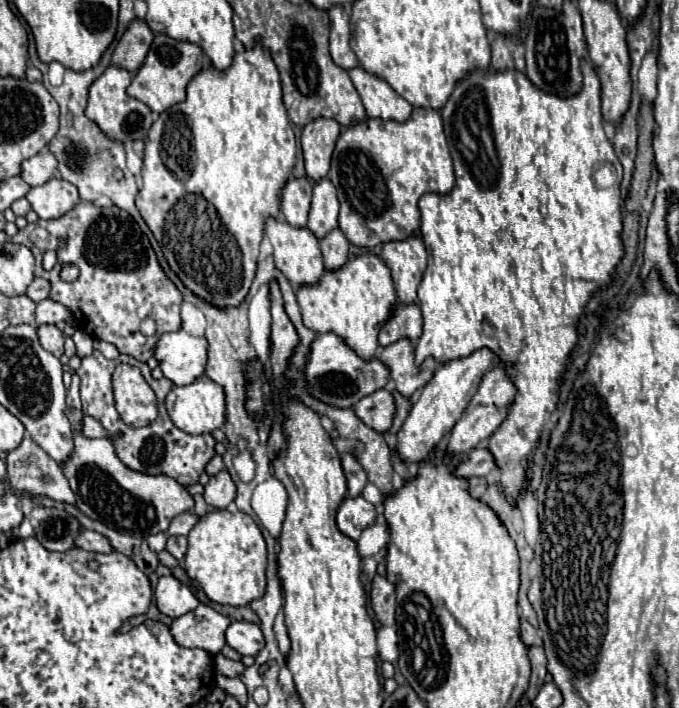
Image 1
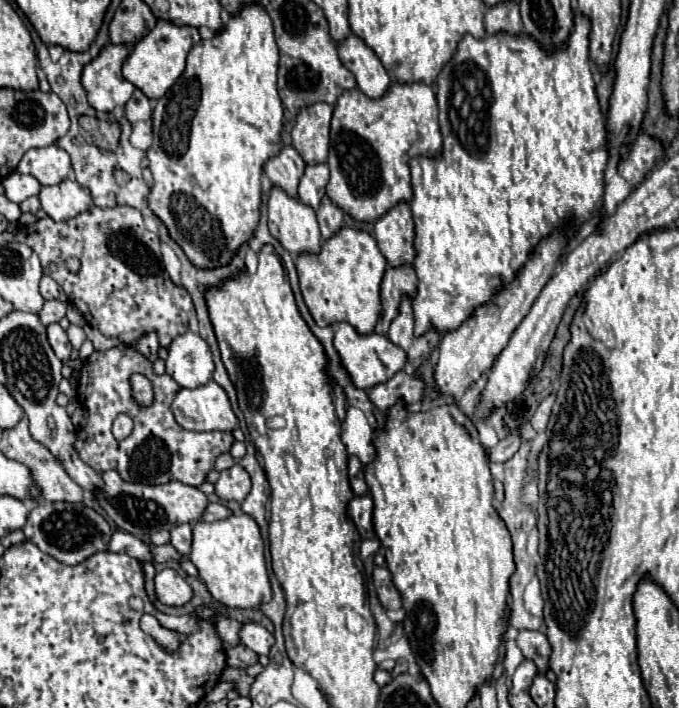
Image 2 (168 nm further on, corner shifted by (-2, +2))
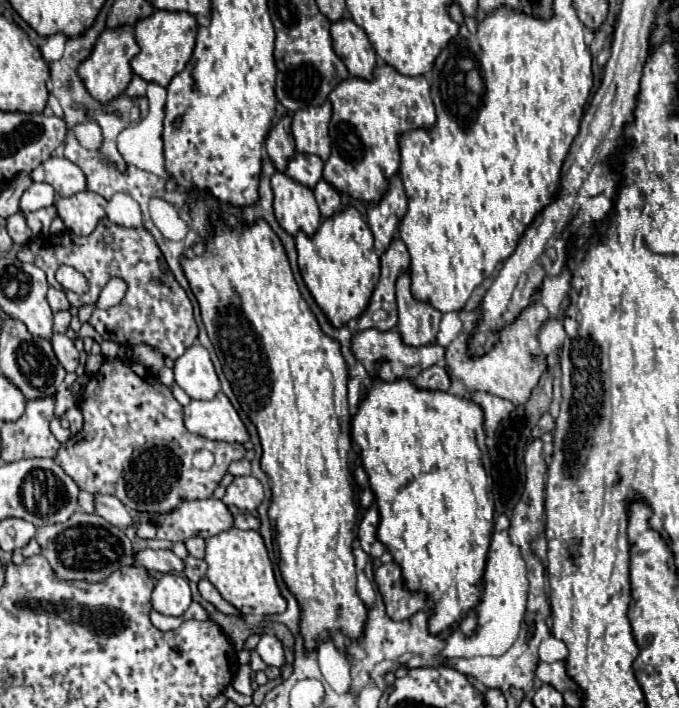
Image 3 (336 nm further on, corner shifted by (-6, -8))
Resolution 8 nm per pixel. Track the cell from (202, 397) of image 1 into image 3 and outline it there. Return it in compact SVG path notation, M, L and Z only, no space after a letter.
M223 391L211 401L191 401L183 409L183 421L191 433L205 439L227 443L245 443L249 439L243 421Z

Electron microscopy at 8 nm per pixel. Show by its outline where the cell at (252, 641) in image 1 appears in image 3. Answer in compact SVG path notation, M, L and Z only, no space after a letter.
M263 635L261 641L257 643L257 651L259 651L261 659L263 659L267 665L281 667L281 665L285 663L283 645L281 645L273 635Z

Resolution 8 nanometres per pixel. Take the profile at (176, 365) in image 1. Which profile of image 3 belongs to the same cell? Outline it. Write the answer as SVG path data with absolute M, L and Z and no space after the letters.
M191 345L175 361L173 371L175 371L175 383L191 399L213 399L221 391L209 351L203 345Z

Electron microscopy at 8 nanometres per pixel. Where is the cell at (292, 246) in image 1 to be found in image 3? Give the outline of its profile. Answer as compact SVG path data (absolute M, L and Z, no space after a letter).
M275 173L271 177L275 193L275 219L291 237L303 231L313 237L321 225L321 215L313 197L313 191L295 183L285 173Z

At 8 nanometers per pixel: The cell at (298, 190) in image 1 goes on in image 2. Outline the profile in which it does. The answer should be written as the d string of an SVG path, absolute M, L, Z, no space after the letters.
M283 145L281 151L265 163L265 173L273 185L285 189L291 197L297 197L297 183L303 175L305 161L291 145Z

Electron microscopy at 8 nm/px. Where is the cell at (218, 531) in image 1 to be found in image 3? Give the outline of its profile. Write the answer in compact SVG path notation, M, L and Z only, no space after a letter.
M233 527L205 539L205 543L207 543L205 577L215 585L215 589L221 593L225 601L237 607L243 615L267 617L267 615L285 611L287 603L279 593L267 547L263 543L263 537L257 531L243 531Z

